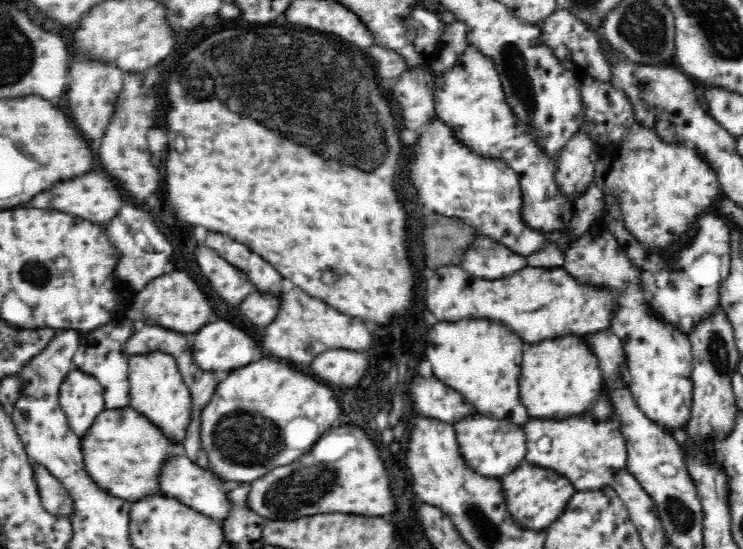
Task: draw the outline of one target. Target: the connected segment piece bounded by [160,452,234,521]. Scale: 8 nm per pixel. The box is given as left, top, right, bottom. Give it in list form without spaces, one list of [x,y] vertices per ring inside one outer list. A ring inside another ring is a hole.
[[[182,452],[177,456],[172,456],[168,462],[170,464],[164,464],[164,468],[162,468],[166,472],[163,472],[160,480],[163,496],[176,498],[182,504],[186,504],[217,521],[223,521],[232,514],[234,503],[230,499],[230,490],[226,488],[225,478],[221,478],[214,469],[198,465],[196,461],[190,460]]]

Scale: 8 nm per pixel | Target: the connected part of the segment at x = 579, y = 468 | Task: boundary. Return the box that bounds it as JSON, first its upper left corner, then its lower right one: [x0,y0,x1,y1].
[524,382,628,491]

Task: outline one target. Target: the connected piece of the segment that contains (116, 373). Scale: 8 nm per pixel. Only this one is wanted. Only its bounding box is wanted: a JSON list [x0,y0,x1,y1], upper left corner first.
[73,318,136,409]

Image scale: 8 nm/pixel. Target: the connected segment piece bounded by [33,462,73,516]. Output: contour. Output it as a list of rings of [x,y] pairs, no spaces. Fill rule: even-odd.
[[[34,462],[35,480],[38,483],[40,498],[44,508],[52,513],[60,513],[60,515],[68,515],[71,510],[71,498],[67,494],[66,489],[52,474],[44,467],[44,465]]]

